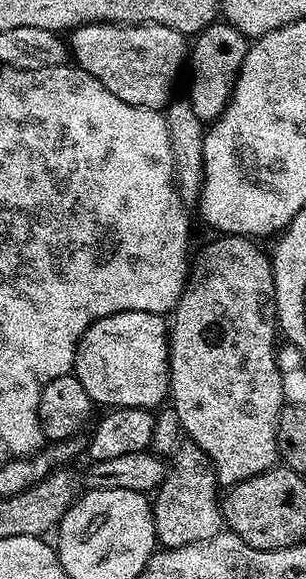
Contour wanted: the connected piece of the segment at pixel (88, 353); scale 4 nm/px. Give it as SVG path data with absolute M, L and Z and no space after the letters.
M117 311L108 317L100 317L80 337L76 357L74 358L74 369L72 374L84 385L84 393L88 393L91 404L102 406L102 409L113 409L116 407L144 407L147 409L158 409L167 402L170 394L170 336L168 334L168 323L165 318L156 313L147 311Z

